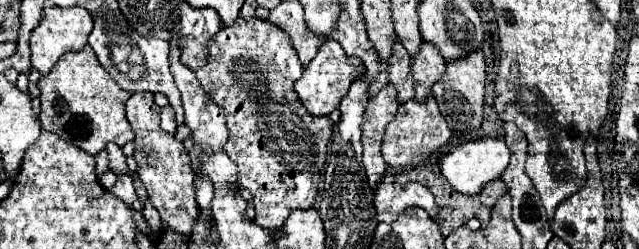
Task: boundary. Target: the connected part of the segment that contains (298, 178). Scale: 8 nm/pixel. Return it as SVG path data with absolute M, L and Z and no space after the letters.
M239 16L231 26L221 28L221 30L217 32L217 36L211 40L207 64L205 64L203 68L195 70L195 76L197 76L197 80L201 82L203 90L209 94L209 98L211 98L219 108L225 110L227 128L229 128L229 140L227 140L227 144L223 146L223 152L225 152L225 154L237 164L237 168L239 168L239 170L237 170L237 184L239 184L241 188L249 190L251 196L253 196L253 204L255 204L255 220L253 220L253 222L255 222L257 226L267 228L267 230L273 230L273 232L277 232L277 230L283 228L283 224L285 224L285 220L289 218L291 210L295 210L295 208L301 208L301 210L313 208L315 196L317 196L317 192L319 192L321 172L323 172L323 168L325 168L325 158L327 158L329 142L331 142L331 136L335 134L335 132L333 132L333 130L335 130L335 124L333 124L333 120L331 120L329 116L311 116L311 114L305 110L305 106L301 104L301 100L297 98L297 92L293 90L293 82L295 82L297 78L301 78L301 72L303 72L303 66L301 66L301 62L299 62L299 58L297 58L297 52L293 50L293 44L291 44L291 38L287 36L287 32L283 32L281 28L277 28L275 24L271 24L269 20L261 20L261 18L257 18L257 16L255 16L255 18L249 18L249 20L245 20L245 18Z

